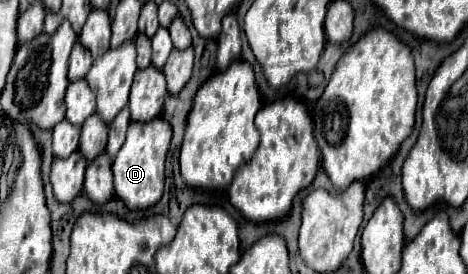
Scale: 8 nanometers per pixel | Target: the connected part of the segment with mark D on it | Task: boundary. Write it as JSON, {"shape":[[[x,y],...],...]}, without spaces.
{"shape":[[[155,118],[151,122],[131,122],[131,126],[127,128],[127,140],[113,160],[115,194],[127,204],[127,208],[145,210],[161,200],[169,142],[171,142],[171,126],[163,118]]]}

